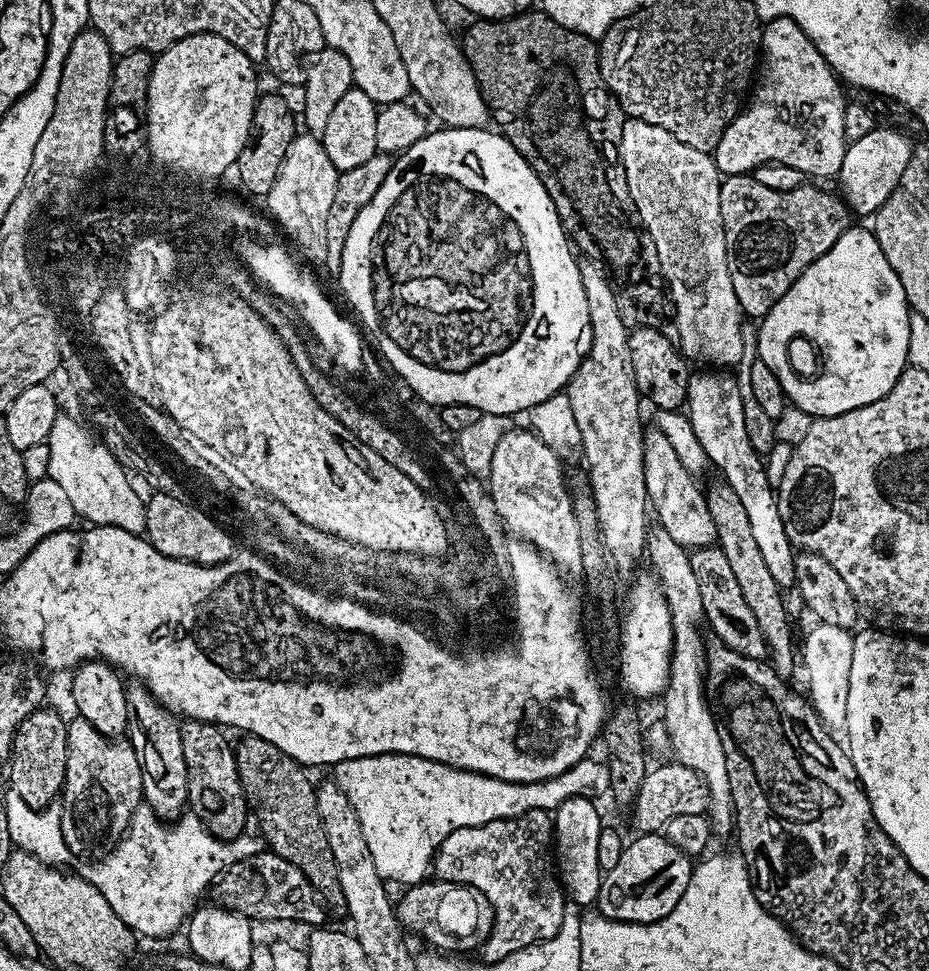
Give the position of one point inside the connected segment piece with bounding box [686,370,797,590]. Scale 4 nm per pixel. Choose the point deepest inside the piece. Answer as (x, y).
(714, 407)

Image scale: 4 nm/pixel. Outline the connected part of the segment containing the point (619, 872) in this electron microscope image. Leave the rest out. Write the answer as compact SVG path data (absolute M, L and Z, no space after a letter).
M640 834L637 840L629 839L622 850L622 858L618 858L614 870L603 873L601 888L598 890L595 907L600 915L614 921L626 921L635 924L652 924L660 921L678 906L682 894L692 877L694 860L687 852L674 846L663 834Z

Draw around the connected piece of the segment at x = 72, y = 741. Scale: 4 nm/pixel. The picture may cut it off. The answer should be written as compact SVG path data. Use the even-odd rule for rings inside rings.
M79 716L70 720L67 728L66 778L60 795L60 825L63 840L69 853L74 857L103 858L112 852L117 842L127 831L135 810L143 799L141 762L131 741L126 738L111 740L91 726L90 722Z

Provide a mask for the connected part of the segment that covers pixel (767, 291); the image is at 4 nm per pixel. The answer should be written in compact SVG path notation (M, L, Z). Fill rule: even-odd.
M741 174L739 176L724 176L720 182L720 205L722 206L722 226L726 238L726 254L730 282L734 282L734 294L740 303L740 311L745 317L763 318L790 290L792 283L802 275L850 226L850 208L841 197L832 192L823 192L820 188L811 188L811 183L805 182L800 188L789 192L770 190L770 186L762 186L755 175Z

